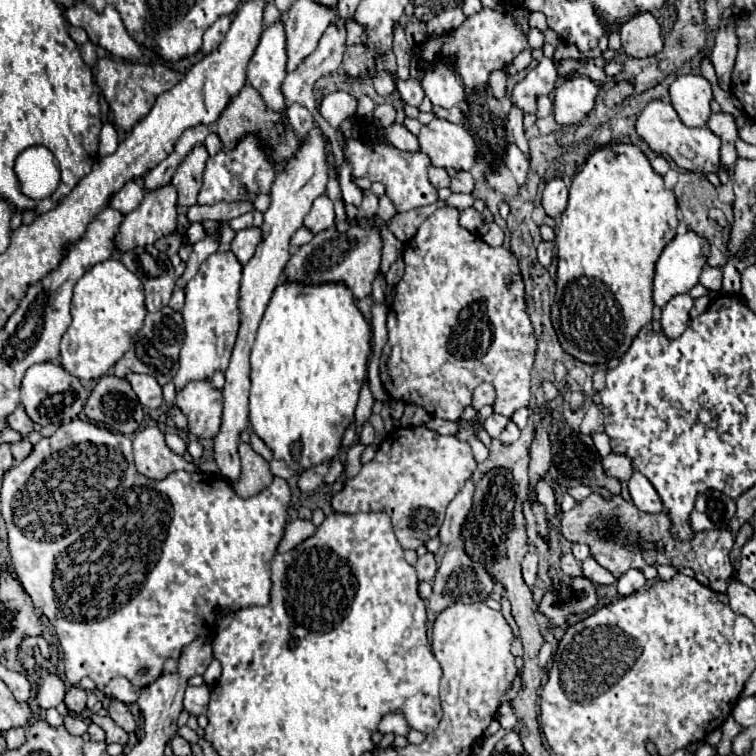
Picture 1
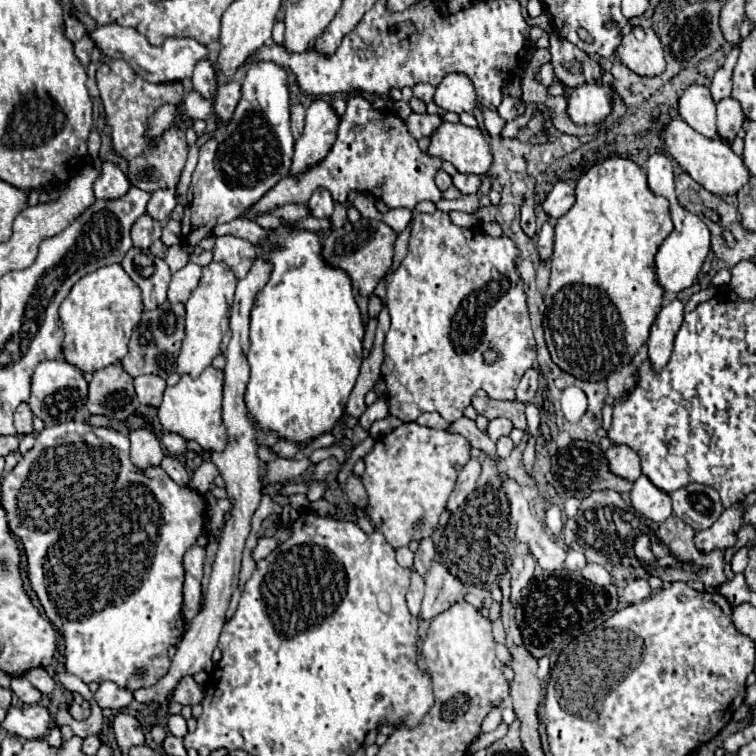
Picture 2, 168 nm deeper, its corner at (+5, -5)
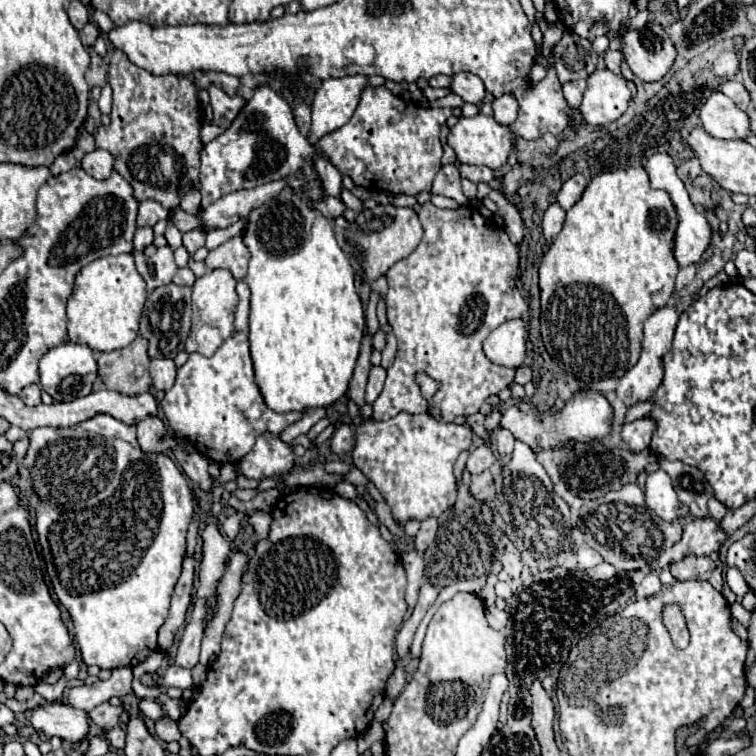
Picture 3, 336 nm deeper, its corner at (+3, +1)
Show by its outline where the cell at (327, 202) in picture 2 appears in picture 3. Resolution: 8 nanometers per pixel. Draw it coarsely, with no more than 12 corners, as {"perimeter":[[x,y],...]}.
{"perimeter":[[316,159],[324,195],[338,197],[342,175],[326,159]]}

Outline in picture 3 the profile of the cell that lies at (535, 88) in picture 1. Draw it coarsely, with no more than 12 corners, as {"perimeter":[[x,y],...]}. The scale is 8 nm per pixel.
{"perimeter":[[514,95],[494,99],[494,119],[512,125],[518,115]]}

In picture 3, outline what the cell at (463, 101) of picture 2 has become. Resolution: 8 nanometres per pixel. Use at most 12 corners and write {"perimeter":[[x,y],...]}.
{"perimeter":[[460,71],[450,81],[450,91],[466,103],[486,95],[482,79]]}

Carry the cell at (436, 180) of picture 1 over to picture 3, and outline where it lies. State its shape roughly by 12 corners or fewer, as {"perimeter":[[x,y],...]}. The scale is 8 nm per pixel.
{"perimeter":[[444,165],[432,195],[444,195],[466,205],[456,165]]}

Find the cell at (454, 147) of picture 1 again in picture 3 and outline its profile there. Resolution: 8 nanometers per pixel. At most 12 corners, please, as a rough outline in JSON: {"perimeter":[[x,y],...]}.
{"perimeter":[[482,113],[460,117],[448,145],[460,163],[498,169],[512,133]]}

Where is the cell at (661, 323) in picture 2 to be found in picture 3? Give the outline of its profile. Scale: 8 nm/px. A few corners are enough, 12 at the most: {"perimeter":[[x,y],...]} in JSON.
{"perimeter":[[666,305],[644,323],[642,355],[620,379],[618,397],[646,401],[662,383],[678,309]]}

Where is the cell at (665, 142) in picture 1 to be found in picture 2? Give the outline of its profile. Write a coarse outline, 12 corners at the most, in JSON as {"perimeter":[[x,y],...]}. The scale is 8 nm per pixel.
{"perimeter":[[674,119],[662,139],[690,177],[736,195],[750,171],[724,139]]}

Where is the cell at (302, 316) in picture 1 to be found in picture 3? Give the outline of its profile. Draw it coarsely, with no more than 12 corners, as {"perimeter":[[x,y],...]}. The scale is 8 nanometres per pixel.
{"perimeter":[[250,213],[250,355],[276,413],[348,391],[366,327],[332,221]]}

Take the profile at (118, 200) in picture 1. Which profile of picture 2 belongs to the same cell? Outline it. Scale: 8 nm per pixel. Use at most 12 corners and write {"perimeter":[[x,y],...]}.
{"perimeter":[[104,161],[92,189],[96,199],[118,199],[130,183]]}

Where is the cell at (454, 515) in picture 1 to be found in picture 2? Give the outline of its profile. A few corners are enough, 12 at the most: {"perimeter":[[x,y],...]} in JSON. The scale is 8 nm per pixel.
{"perimeter":[[478,459],[460,471],[448,509],[456,511],[466,495],[476,489],[480,477]]}

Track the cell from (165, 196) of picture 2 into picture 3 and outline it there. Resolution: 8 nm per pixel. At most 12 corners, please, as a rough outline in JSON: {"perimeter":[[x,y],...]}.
{"perimeter":[[154,199],[138,207],[138,227],[154,227],[168,211]]}

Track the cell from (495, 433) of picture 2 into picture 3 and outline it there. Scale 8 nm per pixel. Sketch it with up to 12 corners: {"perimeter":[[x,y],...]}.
{"perimeter":[[582,391],[556,415],[528,401],[502,409],[500,427],[532,451],[610,433],[610,403]]}

